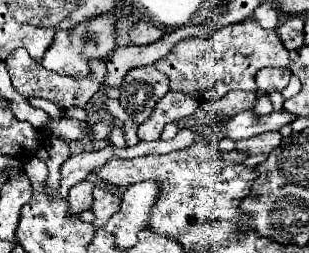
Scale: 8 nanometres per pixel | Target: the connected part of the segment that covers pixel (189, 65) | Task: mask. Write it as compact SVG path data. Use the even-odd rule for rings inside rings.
M237 23L215 31L207 39L191 37L179 41L169 55L153 63L169 77L169 89L183 91L203 101L213 101L233 89L257 89L255 73L263 67L287 67L289 51L281 43L275 29L263 29L257 23Z

